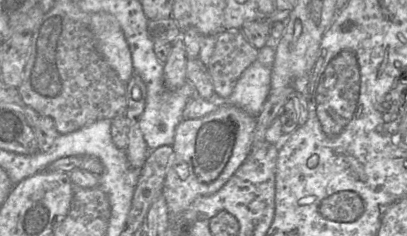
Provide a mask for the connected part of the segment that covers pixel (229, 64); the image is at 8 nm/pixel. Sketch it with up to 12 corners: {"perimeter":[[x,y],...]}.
{"perimeter":[[241,30],[221,31],[208,64],[229,97],[259,50]]}

